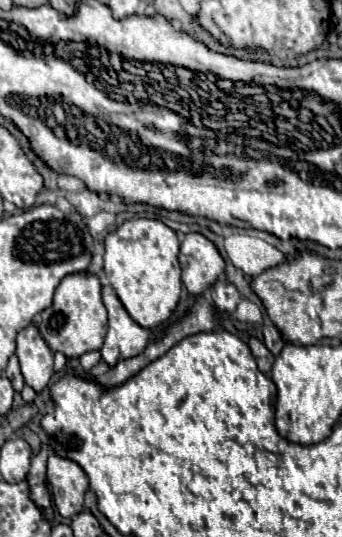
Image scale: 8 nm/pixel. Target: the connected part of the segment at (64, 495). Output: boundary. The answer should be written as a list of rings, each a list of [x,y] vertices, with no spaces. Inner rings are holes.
[[[50,454],[48,458],[48,484],[56,510],[62,516],[74,516],[82,512],[84,492],[88,488],[88,476],[70,458]]]

